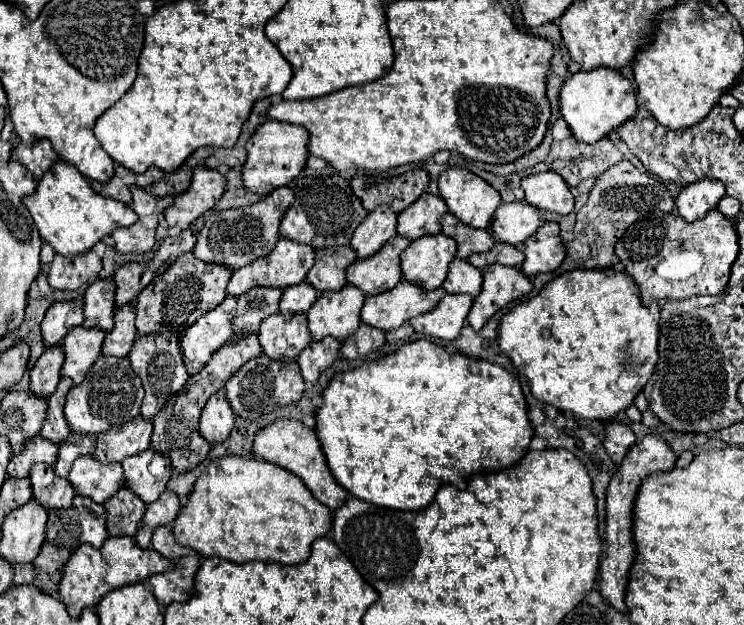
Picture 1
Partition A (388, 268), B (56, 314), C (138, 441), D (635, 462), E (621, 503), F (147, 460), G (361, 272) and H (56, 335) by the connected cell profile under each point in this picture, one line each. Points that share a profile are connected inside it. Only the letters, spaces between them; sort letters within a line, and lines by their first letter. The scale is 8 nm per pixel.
A G
B H
C
D E
F

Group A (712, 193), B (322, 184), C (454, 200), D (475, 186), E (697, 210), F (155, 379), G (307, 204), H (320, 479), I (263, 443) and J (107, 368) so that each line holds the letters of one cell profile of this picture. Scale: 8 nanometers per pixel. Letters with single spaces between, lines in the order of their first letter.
A E
B G
C D
F
H I
J

